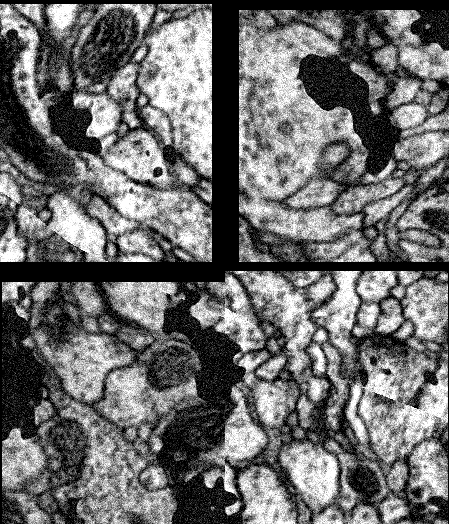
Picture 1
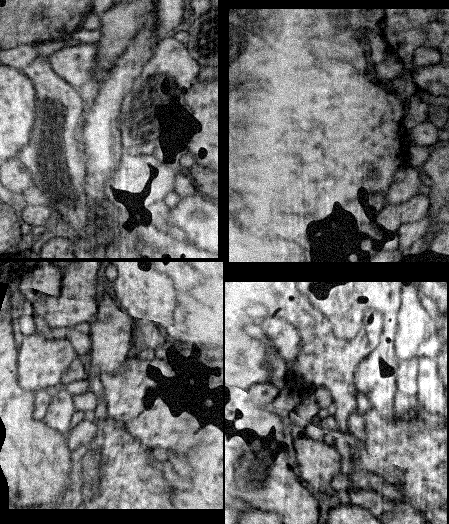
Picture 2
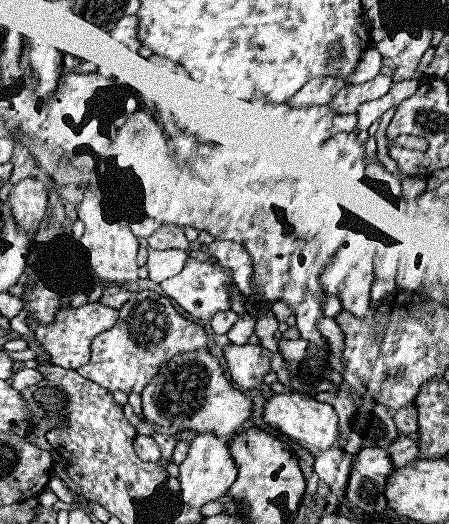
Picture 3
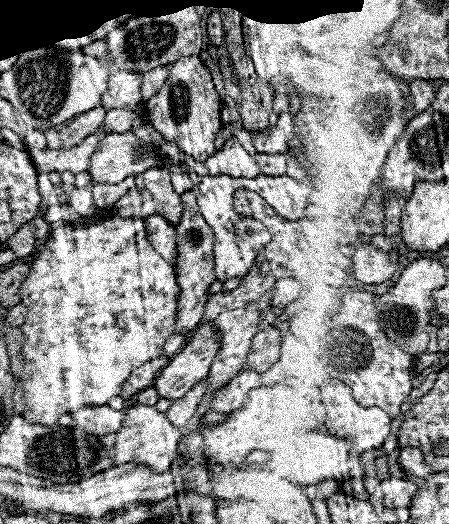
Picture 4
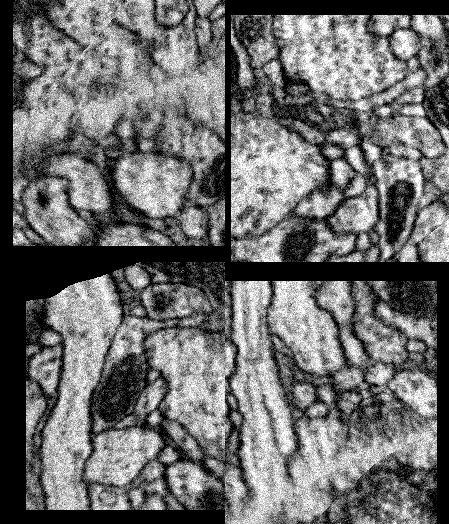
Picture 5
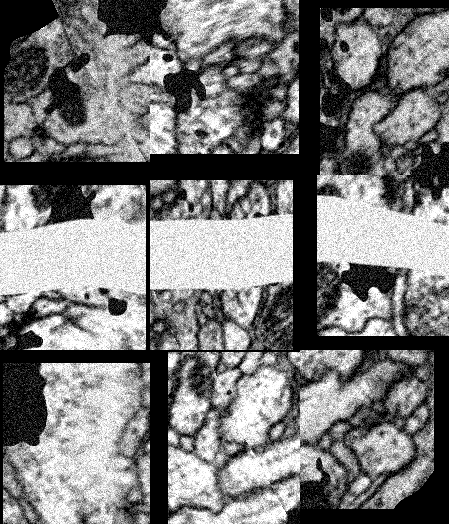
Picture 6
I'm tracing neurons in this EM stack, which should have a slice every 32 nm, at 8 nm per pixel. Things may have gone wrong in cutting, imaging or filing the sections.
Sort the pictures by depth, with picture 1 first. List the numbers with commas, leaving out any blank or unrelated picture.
1, 3, 2, 4, 6, 5

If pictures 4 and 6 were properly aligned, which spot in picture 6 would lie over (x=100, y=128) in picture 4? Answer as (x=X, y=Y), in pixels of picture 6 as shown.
(x=8, y=154)

